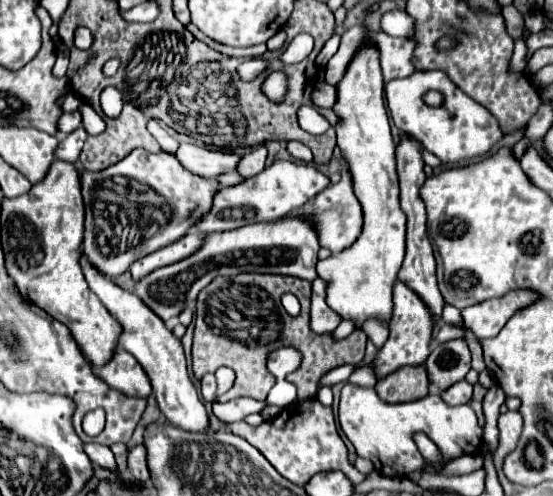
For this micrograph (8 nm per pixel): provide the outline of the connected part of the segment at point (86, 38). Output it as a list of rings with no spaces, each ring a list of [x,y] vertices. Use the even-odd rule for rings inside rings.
[[[78,27],[74,36],[74,45],[82,50],[89,49],[93,43],[93,37],[90,30],[86,27]]]

